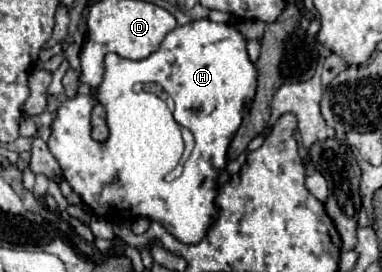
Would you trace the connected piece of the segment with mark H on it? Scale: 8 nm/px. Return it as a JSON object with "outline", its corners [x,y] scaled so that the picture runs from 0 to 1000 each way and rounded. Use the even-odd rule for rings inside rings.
{"outline":[[[524,70],[445,114],[414,173],[414,188],[403,188],[382,217],[340,224],[304,195],[283,195],[272,246],[277,261],[272,298],[257,327],[257,364],[236,349],[199,349],[188,364],[173,364],[152,393],[147,430],[136,445],[126,540],[162,621],[162,651],[178,665],[188,702],[209,717],[220,754],[246,790],[277,813],[304,813],[309,790],[382,798],[393,813],[414,813],[471,893],[524,893],[555,827],[555,790],[560,805],[571,798],[571,768],[560,754],[571,710],[571,643],[597,599],[592,563],[602,518],[623,482],[639,415],[654,401],[660,357],[670,342],[670,246],[649,217],[644,143],[628,114],[592,85]],[[251,371],[272,379],[277,460],[288,460],[283,511],[262,526],[262,555],[241,555],[236,415]],[[487,482],[508,496],[508,540],[482,577]],[[476,585],[476,643],[466,658],[450,658],[445,673],[429,673],[429,643],[440,643],[461,607],[471,607]]]}

